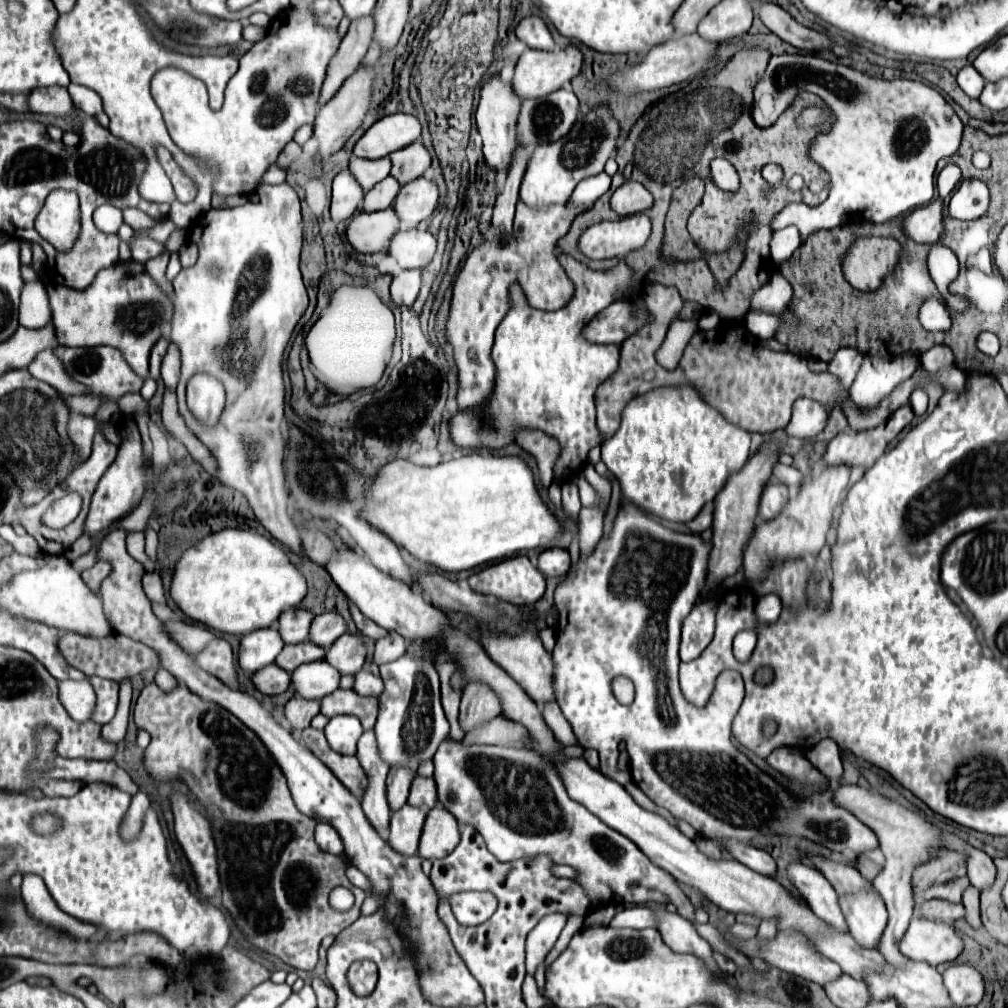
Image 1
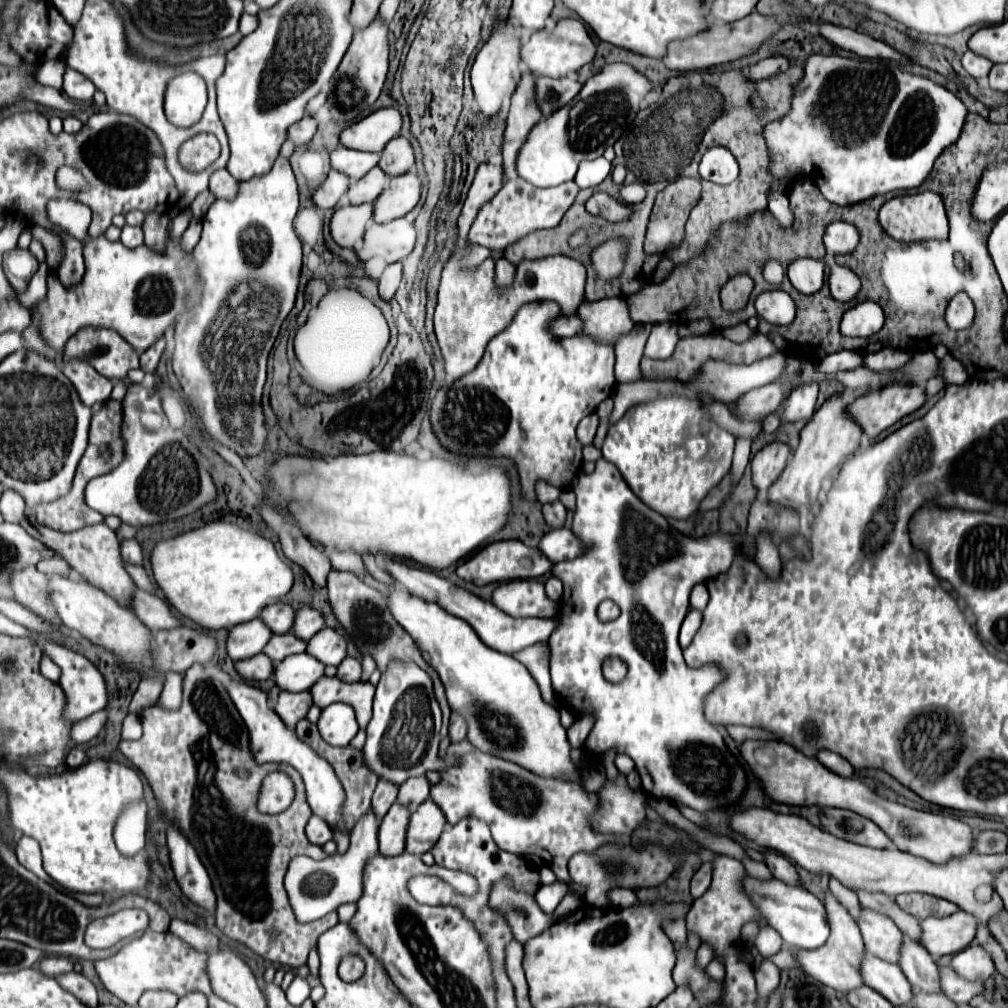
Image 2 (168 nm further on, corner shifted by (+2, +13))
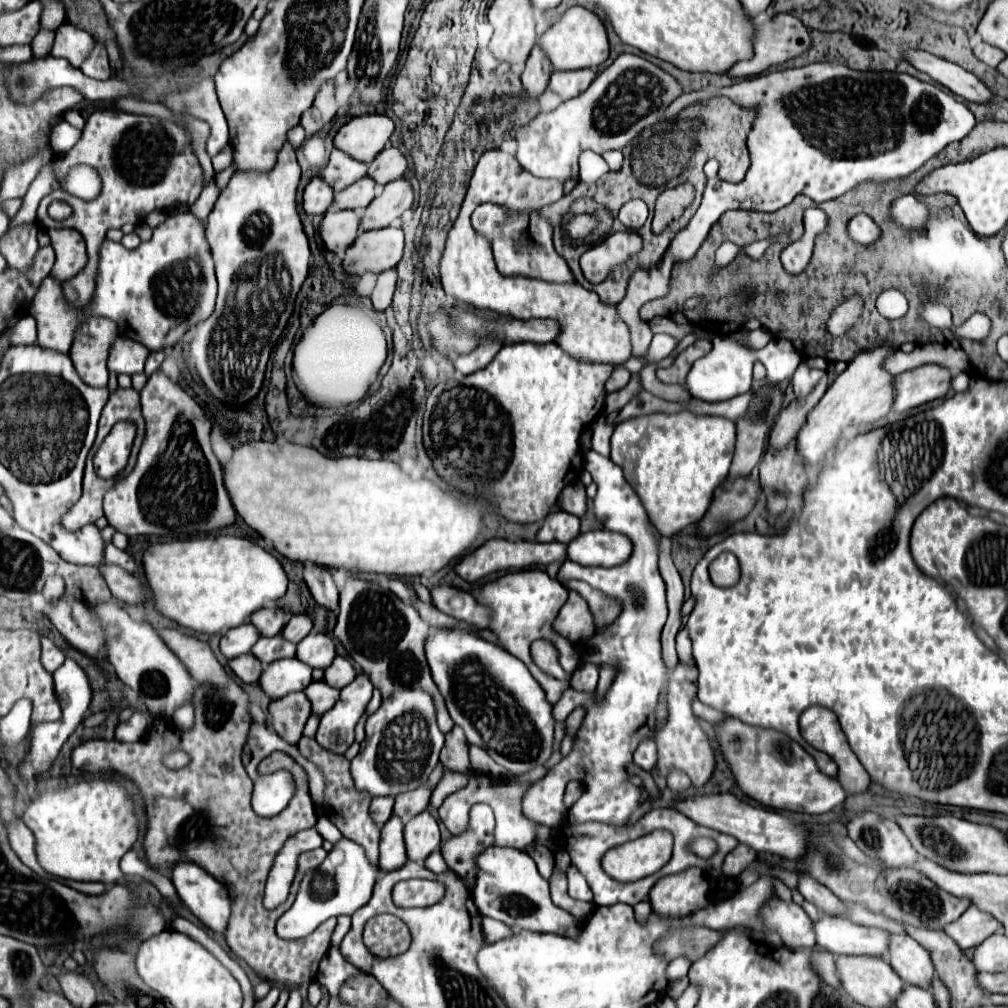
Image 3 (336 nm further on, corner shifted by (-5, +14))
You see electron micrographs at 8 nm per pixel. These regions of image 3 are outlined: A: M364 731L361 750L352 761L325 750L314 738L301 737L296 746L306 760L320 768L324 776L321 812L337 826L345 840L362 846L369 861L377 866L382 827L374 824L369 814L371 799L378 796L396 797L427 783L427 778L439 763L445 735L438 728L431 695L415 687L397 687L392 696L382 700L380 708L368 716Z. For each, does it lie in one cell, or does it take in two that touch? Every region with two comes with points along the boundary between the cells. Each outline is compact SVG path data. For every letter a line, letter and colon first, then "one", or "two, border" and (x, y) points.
A: two, border (350, 761), (350, 776), (354, 785), (372, 798)

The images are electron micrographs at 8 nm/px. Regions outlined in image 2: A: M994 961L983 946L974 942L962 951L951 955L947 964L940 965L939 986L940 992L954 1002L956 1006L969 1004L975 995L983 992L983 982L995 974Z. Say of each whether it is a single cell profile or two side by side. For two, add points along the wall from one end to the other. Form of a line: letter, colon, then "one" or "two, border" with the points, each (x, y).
A: two, border (946, 964), (959, 976), (970, 981), (982, 982)

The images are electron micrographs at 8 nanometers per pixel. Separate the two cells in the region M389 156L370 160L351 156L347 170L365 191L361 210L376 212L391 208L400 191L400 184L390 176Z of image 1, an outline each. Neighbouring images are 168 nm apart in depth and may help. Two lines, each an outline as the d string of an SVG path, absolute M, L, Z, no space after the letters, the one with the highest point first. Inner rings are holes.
M351 156L347 170L356 179L365 192L371 190L378 182L390 175L391 160L389 156L370 160Z
M388 175L384 181L378 182L371 190L365 192L361 210L369 213L391 208L400 188L396 179Z

